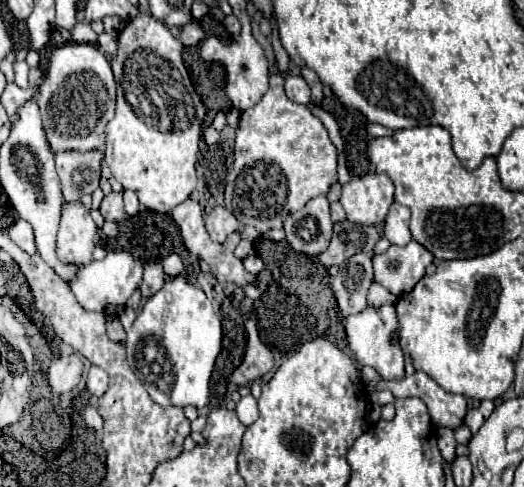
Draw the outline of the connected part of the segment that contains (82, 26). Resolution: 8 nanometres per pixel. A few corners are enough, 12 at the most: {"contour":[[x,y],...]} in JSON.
{"contour":[[84,21],[77,22],[78,43],[96,43],[97,34]]}

